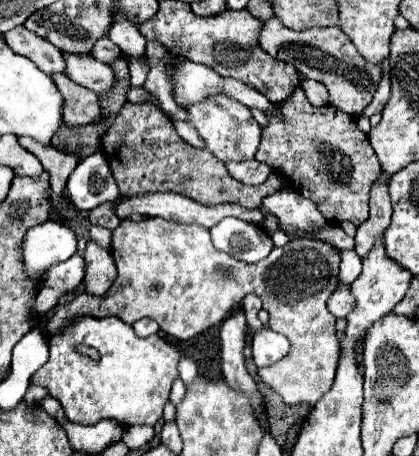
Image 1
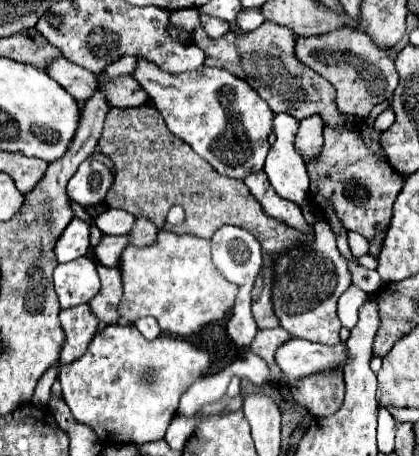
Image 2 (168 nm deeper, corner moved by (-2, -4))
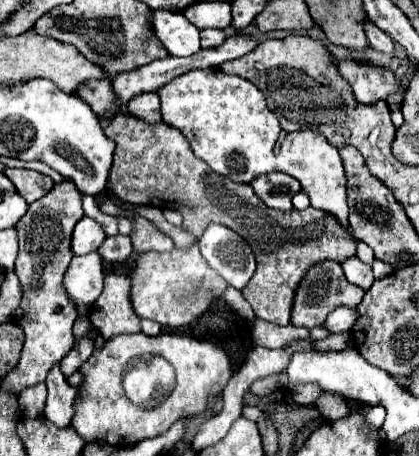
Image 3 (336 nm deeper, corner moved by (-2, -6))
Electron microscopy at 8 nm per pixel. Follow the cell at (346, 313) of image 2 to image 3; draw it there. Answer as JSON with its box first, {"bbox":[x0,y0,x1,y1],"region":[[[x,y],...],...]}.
{"bbox":[325,306,355,334],"region":[[[339,306],[335,308],[327,320],[325,320],[325,330],[329,334],[341,334],[341,332],[349,332],[351,326],[355,322],[355,310],[347,308],[347,306]]]}

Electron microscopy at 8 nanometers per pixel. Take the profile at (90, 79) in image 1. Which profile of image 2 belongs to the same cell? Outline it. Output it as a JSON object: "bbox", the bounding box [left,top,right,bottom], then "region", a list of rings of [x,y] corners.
{"bbox":[99,76,147,108],"region":[[[99,76],[99,88],[107,92],[107,100],[111,106],[117,108],[131,108],[131,106],[143,106],[147,102],[147,92],[139,86],[139,82],[131,76],[117,76],[115,80],[107,80],[107,76]]]}

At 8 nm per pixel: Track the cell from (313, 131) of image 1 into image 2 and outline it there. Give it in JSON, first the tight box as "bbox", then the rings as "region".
{"bbox":[305,128,403,240],"region":[[[323,128],[323,148],[315,160],[305,160],[309,180],[311,180],[311,200],[319,196],[317,208],[327,212],[331,206],[335,216],[339,216],[343,228],[359,232],[367,240],[373,238],[375,226],[387,228],[391,220],[393,202],[403,186],[403,176],[397,174],[381,156],[375,156],[365,144],[359,132]]]}

